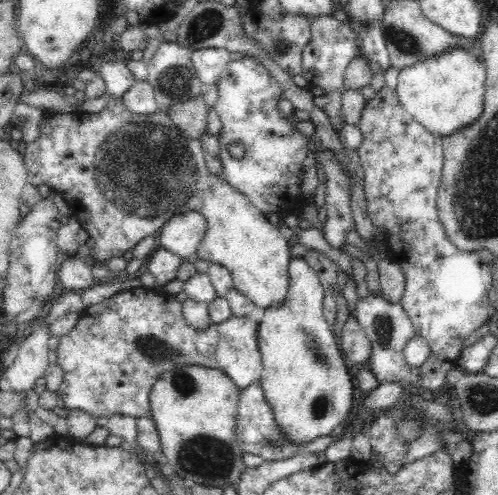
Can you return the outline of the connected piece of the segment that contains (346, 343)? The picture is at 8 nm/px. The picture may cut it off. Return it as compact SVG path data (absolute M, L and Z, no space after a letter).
M352 314L344 324L340 335L342 339L340 346L347 363L360 364L365 367L368 360L370 360L372 347L364 329L360 327L360 324Z

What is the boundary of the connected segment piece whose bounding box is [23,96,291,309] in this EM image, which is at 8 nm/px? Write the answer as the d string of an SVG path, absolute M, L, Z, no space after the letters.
M110 96L108 97L106 108L102 112L98 112L98 114L88 114L76 109L73 113L60 112L54 116L45 116L45 120L40 127L38 140L26 144L23 159L27 168L27 182L34 185L34 187L38 187L39 185L51 187L54 193L62 196L65 200L72 216L80 221L81 228L85 228L88 231L90 238L95 242L95 246L88 250L85 247L83 256L91 256L97 261L97 264L105 265L106 261L114 258L114 256L122 257L128 250L133 250L134 246L142 238L157 233L173 216L184 212L200 211L206 217L207 230L196 250L198 258L226 267L232 275L233 288L239 290L244 296L247 296L256 306L266 309L284 304L287 296L286 292L288 292L288 286L290 286L290 277L288 277L288 264L291 256L289 253L290 242L280 235L278 225L268 221L265 213L260 212L260 210L252 205L244 194L232 189L224 178L220 179L220 177L216 177L216 175L210 173L200 141L190 138L180 127L174 124L166 112L158 111L150 115L133 114L125 108L121 98Z

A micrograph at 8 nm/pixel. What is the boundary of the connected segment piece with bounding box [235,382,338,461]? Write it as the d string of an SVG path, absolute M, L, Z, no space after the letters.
M260 382L251 384L240 391L235 433L243 453L250 452L250 454L256 454L256 456L261 456L265 461L284 460L302 452L304 454L322 454L324 450L328 450L330 444L334 444L338 440L334 436L322 436L314 438L308 444L292 444L292 441L288 440L288 437L280 430L279 425L276 424L272 407L265 399Z

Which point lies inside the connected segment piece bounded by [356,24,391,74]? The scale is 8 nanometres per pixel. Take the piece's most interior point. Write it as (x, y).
(373, 47)

